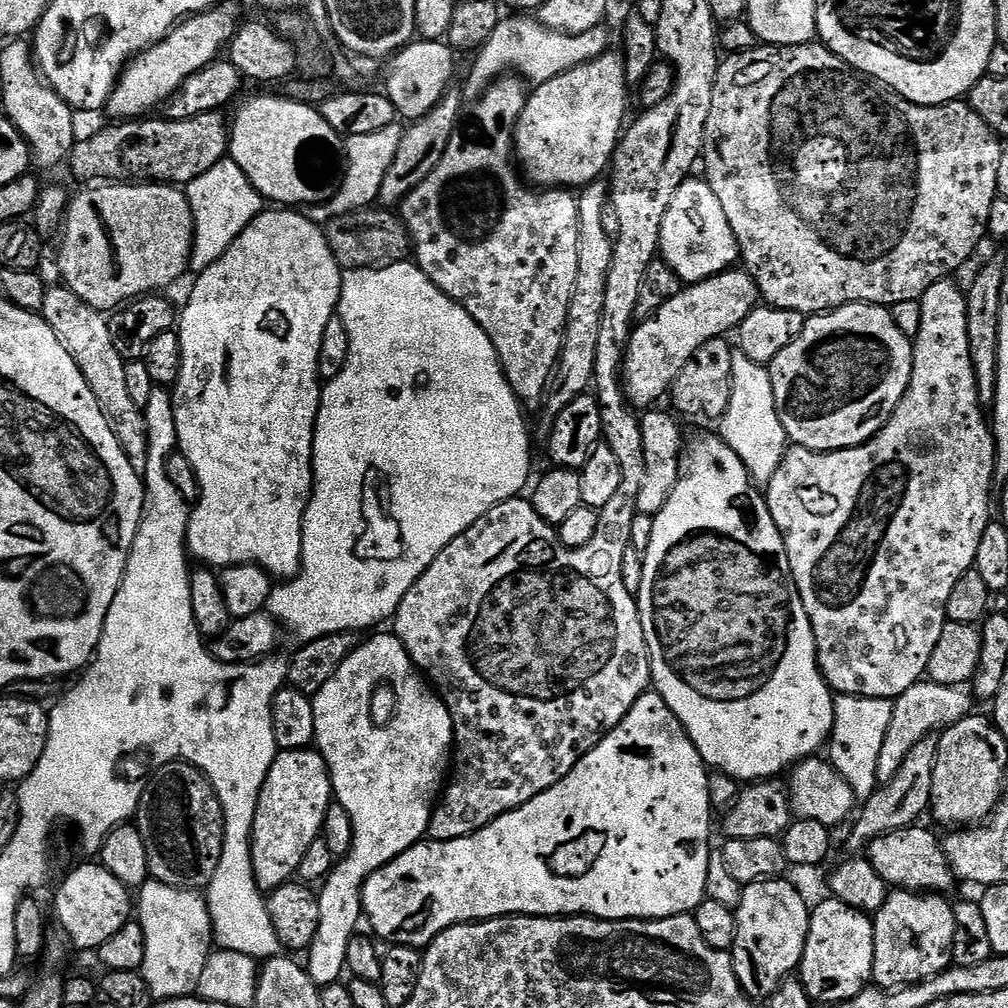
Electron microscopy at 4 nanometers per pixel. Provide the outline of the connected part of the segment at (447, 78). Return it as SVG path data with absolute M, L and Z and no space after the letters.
M417 39L401 48L387 61L388 73L383 73L383 91L390 98L397 113L411 122L434 110L434 106L453 87L457 53L444 40Z

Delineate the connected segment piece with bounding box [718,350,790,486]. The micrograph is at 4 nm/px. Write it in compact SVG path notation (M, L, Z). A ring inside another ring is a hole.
M733 351L734 370L732 371L732 389L730 406L726 414L718 421L718 435L728 443L730 450L742 458L749 476L757 485L766 486L778 470L790 441L774 402L774 386L771 371L765 365L746 358L742 351ZM720 427L720 428L719 428Z

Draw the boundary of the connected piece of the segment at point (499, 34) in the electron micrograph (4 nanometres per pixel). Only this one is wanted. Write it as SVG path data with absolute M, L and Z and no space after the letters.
M512 14L512 17L501 19L498 26L494 26L494 34L475 53L476 61L468 72L468 81L462 87L465 101L471 102L479 98L497 76L511 70L519 74L525 81L533 85L545 84L550 78L562 74L579 64L589 64L598 58L609 47L608 36L603 27L591 29L586 33L568 35L556 32L541 24L539 19L527 20L527 15Z

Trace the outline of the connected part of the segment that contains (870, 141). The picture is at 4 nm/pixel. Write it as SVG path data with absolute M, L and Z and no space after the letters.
M813 42L811 44L799 44L798 46L757 46L745 52L733 52L725 55L721 59L720 67L716 69L716 81L714 90L710 98L710 114L706 118L706 130L704 131L704 151L702 153L702 168L704 164L703 179L707 180L710 190L718 197L718 202L722 205L722 211L726 214L726 222L730 222L730 230L734 230L734 238L740 247L740 260L743 271L750 274L750 278L756 284L756 289L760 291L760 300L769 308L781 308L782 310L794 310L800 312L805 318L814 316L822 312L831 312L834 308L840 308L843 304L878 304L881 306L891 306L898 302L910 302L919 300L934 286L934 282L949 279L958 270L966 258L977 255L978 247L988 236L988 219L990 218L990 206L998 198L996 187L998 186L998 162L1002 158L1005 149L1002 147L1001 137L993 132L986 122L974 109L971 103L963 99L951 100L948 104L935 104L934 106L922 106L910 102L893 92L890 88L881 86L877 81L867 77L862 72L857 72L851 68L841 56L835 56L823 42Z

